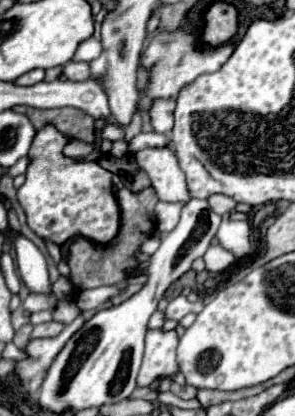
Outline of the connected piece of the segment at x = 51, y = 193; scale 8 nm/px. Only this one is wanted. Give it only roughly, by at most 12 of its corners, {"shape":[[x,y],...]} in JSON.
{"shape":[[37,130],[17,200],[57,246],[119,232],[113,174]]}

